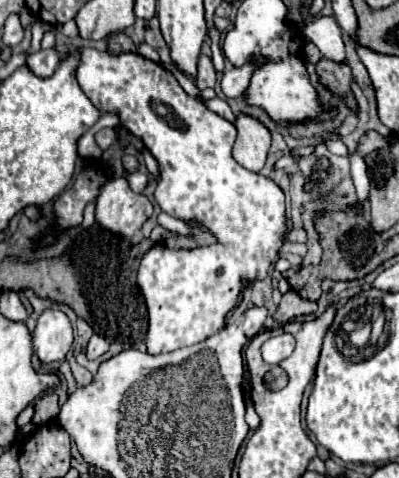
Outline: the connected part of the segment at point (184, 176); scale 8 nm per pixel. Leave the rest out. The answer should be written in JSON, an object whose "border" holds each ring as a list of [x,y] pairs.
{"border":[[[80,48],[80,54],[82,62],[76,70],[76,78],[84,94],[102,112],[118,110],[122,126],[144,140],[146,148],[156,158],[160,166],[160,180],[154,192],[156,204],[162,208],[162,212],[180,218],[188,226],[190,222],[202,224],[214,236],[212,244],[198,246],[194,250],[170,250],[158,242],[142,256],[138,268],[138,286],[148,306],[148,352],[162,354],[198,344],[226,324],[226,314],[234,308],[240,292],[254,280],[264,280],[270,266],[276,262],[278,250],[286,236],[284,192],[272,178],[250,172],[232,158],[236,126],[208,110],[200,100],[188,96],[172,72],[140,54],[130,52],[112,56],[104,50]]]}

